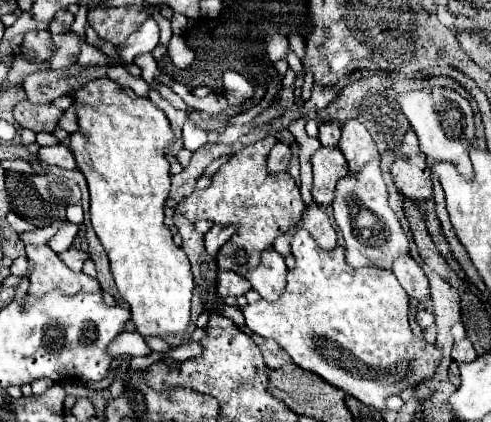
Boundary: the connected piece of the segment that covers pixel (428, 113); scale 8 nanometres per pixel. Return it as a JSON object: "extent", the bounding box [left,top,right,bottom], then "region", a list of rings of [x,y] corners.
{"extent":[397,88,475,178],"region":[[[425,88],[419,92],[401,94],[397,100],[411,128],[415,130],[419,148],[429,158],[429,164],[433,166],[437,162],[451,162],[463,178],[473,178],[473,166],[469,160],[469,138],[475,138],[471,104],[451,88]]]}

